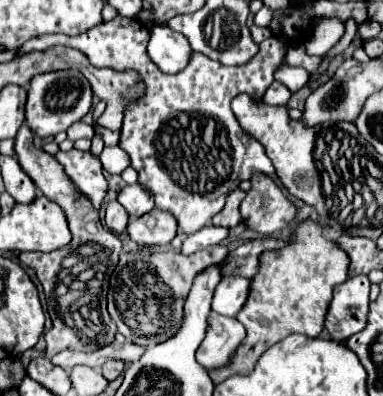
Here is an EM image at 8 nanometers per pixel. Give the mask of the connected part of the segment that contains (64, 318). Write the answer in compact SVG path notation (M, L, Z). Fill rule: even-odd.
M24 124L16 134L16 158L22 170L34 180L34 184L40 188L44 196L54 200L68 218L68 226L72 232L72 242L60 250L48 252L48 254L36 254L36 252L20 252L20 262L30 266L38 280L42 282L42 288L46 292L46 304L48 314L52 318L52 328L46 332L46 356L52 358L60 350L82 350L92 352L100 346L108 346L114 342L116 336L116 324L112 322L108 310L106 310L106 294L110 276L118 264L118 256L122 250L122 242L114 232L104 228L98 220L98 212L92 208L92 204L76 194L76 188L64 174L62 166L54 160L54 156L46 154L44 150L38 150L30 138L28 126ZM78 286L84 286L86 290L74 290Z

